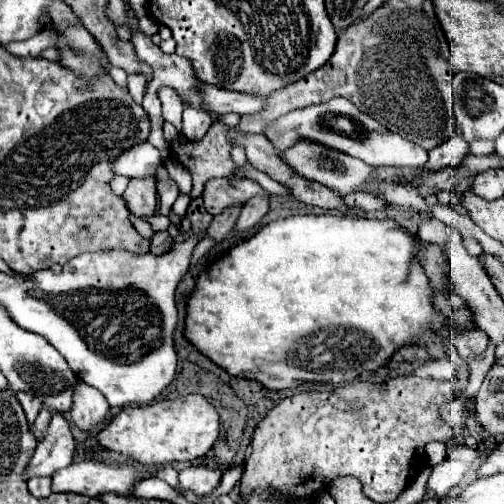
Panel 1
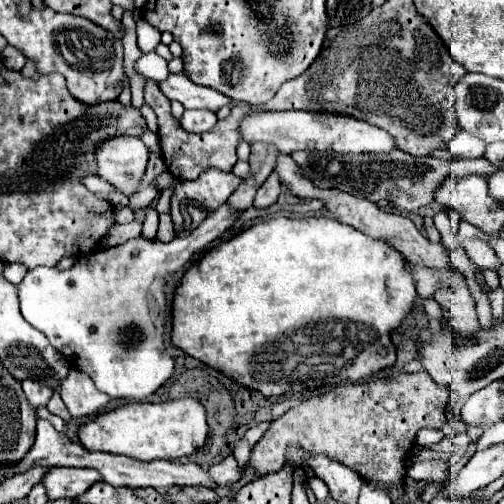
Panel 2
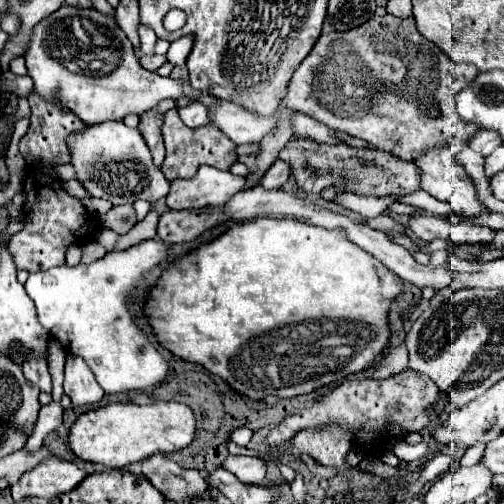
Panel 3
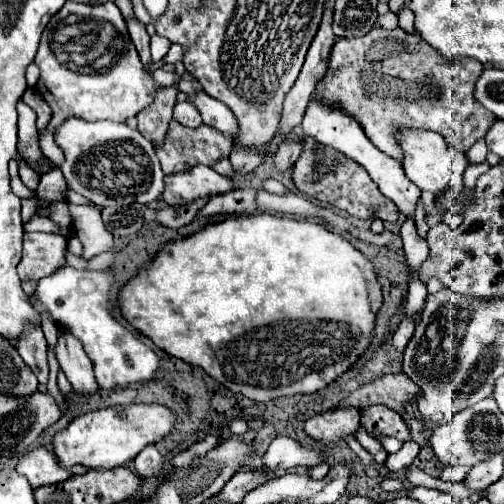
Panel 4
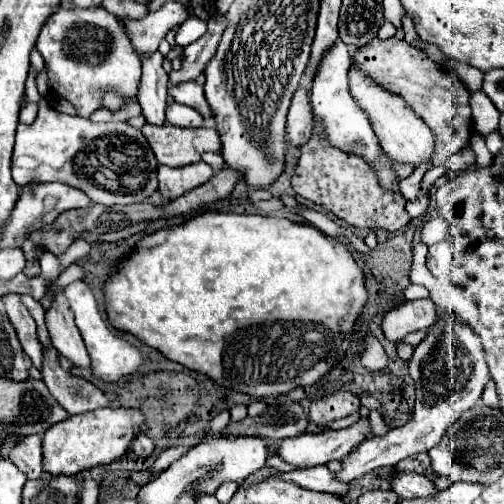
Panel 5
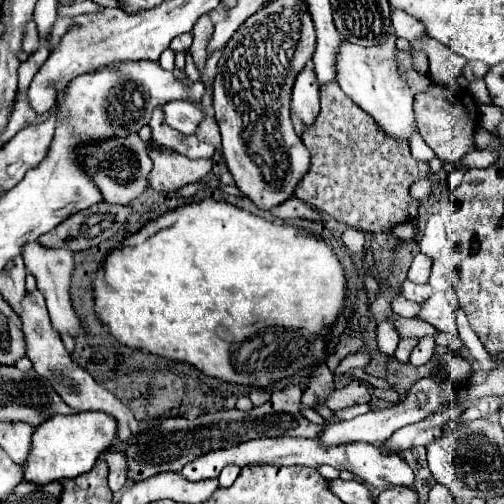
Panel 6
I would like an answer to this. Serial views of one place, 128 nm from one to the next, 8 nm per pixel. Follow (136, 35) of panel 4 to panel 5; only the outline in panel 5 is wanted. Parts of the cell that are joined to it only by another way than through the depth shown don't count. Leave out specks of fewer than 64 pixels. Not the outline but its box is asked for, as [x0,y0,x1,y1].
[138,52,168,126]

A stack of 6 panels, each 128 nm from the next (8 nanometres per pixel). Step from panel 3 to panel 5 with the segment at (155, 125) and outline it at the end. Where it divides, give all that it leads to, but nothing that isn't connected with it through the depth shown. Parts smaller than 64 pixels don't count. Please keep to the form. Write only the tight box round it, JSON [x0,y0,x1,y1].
[170,16,226,82]

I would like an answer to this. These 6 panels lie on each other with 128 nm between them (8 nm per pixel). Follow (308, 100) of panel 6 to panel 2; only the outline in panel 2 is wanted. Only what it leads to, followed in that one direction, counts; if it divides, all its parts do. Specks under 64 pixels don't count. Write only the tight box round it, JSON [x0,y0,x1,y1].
[254,172,282,208]

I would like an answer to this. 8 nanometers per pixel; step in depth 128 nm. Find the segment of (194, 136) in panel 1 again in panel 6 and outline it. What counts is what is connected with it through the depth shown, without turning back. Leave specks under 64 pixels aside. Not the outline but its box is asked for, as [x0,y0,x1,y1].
[164,100,202,134]

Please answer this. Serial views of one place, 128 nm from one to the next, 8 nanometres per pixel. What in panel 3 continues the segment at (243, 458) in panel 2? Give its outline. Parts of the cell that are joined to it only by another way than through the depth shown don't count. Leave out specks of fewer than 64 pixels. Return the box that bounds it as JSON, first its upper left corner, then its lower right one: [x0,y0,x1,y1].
[232,426,252,446]

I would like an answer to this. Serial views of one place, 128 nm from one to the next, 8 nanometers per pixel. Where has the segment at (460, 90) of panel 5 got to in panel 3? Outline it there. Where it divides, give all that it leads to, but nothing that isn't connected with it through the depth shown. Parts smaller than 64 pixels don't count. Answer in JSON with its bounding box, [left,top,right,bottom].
[282,16,480,160]

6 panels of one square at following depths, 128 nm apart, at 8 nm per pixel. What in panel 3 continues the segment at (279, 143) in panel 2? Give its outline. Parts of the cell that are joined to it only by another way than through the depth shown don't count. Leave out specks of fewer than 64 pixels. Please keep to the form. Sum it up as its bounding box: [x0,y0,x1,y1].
[208,100,340,144]

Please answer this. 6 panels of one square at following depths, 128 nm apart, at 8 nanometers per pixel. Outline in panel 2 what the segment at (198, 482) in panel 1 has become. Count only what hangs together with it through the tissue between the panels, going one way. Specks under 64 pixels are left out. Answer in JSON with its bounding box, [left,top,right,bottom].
[208,454,244,486]

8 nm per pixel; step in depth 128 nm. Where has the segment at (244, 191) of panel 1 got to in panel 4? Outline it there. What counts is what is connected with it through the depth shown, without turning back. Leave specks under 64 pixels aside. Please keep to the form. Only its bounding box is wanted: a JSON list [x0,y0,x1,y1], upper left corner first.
[164,166,234,206]

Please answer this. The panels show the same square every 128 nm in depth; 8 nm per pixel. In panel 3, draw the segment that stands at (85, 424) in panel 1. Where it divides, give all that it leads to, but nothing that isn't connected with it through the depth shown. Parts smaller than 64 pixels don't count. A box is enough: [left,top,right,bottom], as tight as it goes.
[64,354,104,406]

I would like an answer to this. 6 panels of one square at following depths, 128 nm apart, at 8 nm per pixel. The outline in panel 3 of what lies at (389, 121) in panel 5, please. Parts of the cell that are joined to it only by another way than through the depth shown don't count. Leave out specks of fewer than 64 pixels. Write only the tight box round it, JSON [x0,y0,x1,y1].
[414,146,486,216]

